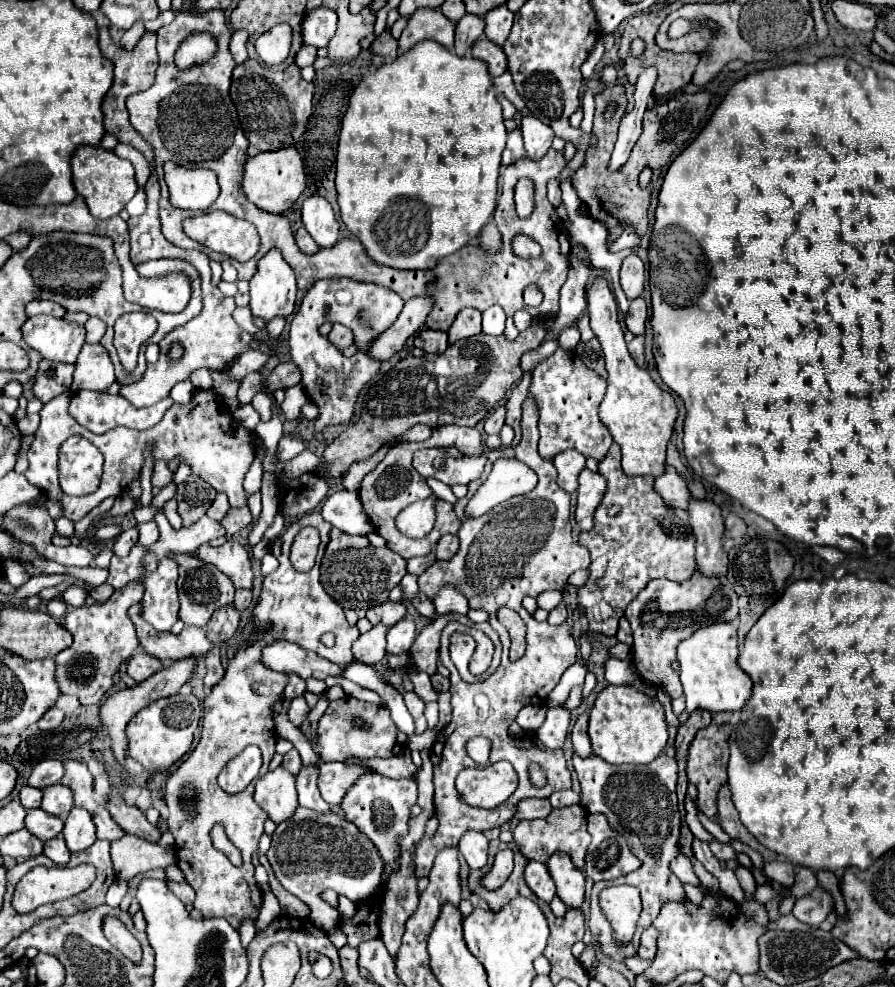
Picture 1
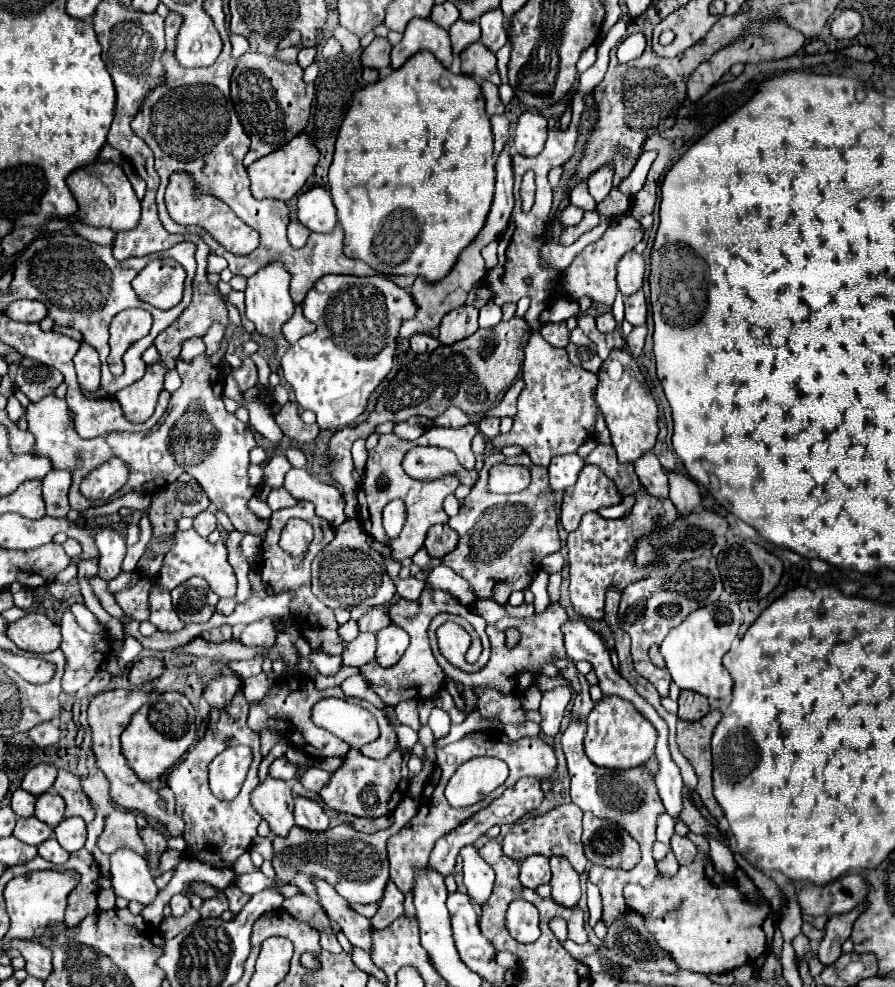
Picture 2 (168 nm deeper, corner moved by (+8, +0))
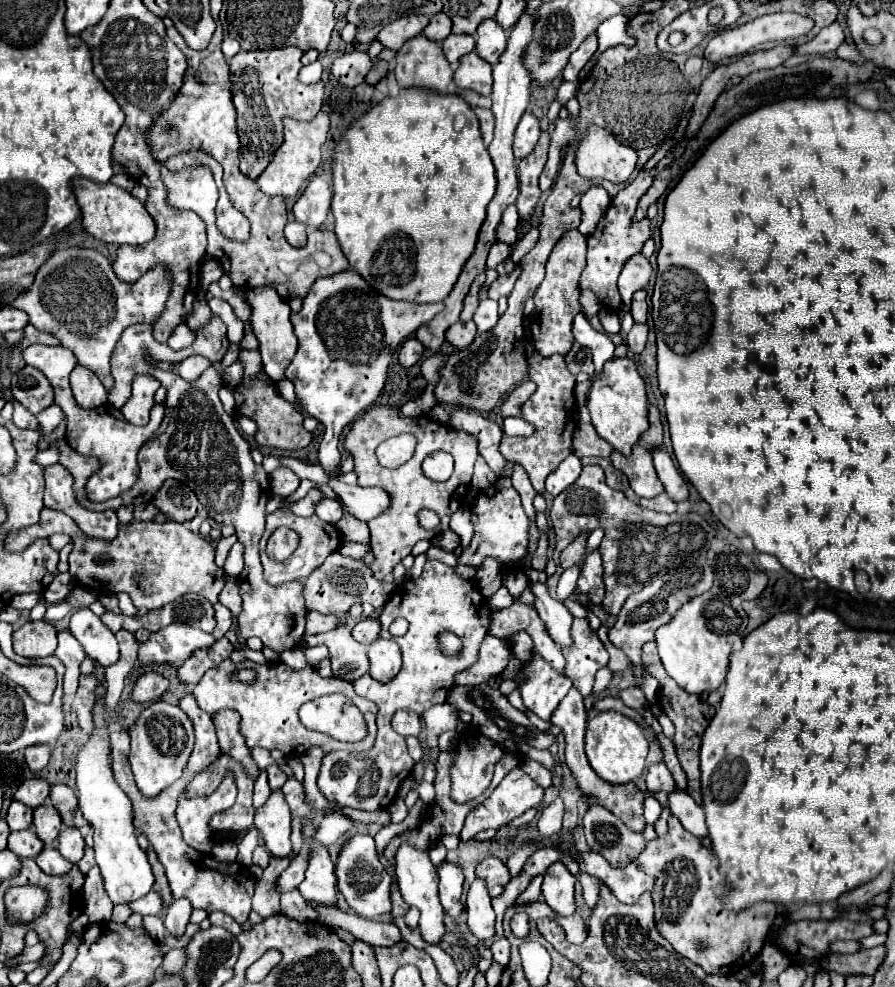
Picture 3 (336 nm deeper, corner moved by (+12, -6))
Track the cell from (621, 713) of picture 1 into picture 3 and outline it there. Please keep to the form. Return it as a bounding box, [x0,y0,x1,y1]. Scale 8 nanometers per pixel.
[586,712,648,784]

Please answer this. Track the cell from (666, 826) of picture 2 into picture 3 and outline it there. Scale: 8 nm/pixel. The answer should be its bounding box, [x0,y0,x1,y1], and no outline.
[644,794,662,824]

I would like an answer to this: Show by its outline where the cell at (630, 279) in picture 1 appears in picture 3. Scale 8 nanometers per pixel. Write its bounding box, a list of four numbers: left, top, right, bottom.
[618,254,652,306]

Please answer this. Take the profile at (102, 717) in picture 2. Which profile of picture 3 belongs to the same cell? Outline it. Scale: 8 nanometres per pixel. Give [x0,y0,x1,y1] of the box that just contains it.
[110,732,256,924]

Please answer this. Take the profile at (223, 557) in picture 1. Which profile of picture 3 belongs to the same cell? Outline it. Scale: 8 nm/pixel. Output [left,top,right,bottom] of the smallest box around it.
[5,508,224,610]

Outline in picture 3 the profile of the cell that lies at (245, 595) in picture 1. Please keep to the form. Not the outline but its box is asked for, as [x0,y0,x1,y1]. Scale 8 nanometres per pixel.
[214,604,232,638]

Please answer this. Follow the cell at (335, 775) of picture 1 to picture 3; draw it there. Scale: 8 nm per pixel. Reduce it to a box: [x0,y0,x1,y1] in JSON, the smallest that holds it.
[282,778,309,816]

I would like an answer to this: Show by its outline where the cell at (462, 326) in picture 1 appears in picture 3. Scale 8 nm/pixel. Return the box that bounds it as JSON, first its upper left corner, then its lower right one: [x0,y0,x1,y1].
[446,322,476,348]

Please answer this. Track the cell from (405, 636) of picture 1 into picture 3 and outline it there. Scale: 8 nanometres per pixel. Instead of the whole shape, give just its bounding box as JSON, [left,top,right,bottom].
[368,638,400,682]

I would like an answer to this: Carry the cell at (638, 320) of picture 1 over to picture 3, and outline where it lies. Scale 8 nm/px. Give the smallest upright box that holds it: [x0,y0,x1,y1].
[632,290,648,324]

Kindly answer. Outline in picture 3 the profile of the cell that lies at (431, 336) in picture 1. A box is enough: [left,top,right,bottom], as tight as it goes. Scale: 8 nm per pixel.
[398,336,424,368]

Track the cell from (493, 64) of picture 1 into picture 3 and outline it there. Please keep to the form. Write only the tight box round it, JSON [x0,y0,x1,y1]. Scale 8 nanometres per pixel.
[454,52,492,96]

